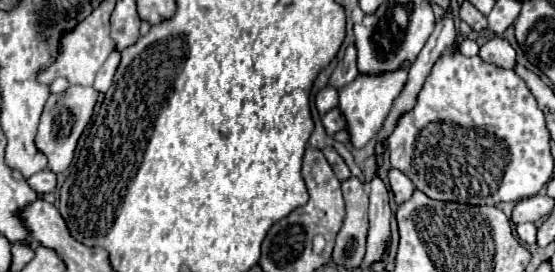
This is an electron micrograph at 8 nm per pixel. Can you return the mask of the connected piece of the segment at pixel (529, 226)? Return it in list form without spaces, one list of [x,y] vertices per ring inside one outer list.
[[[522,223],[522,225],[516,225],[516,233],[522,241],[526,243],[536,243],[536,225],[534,223]]]

